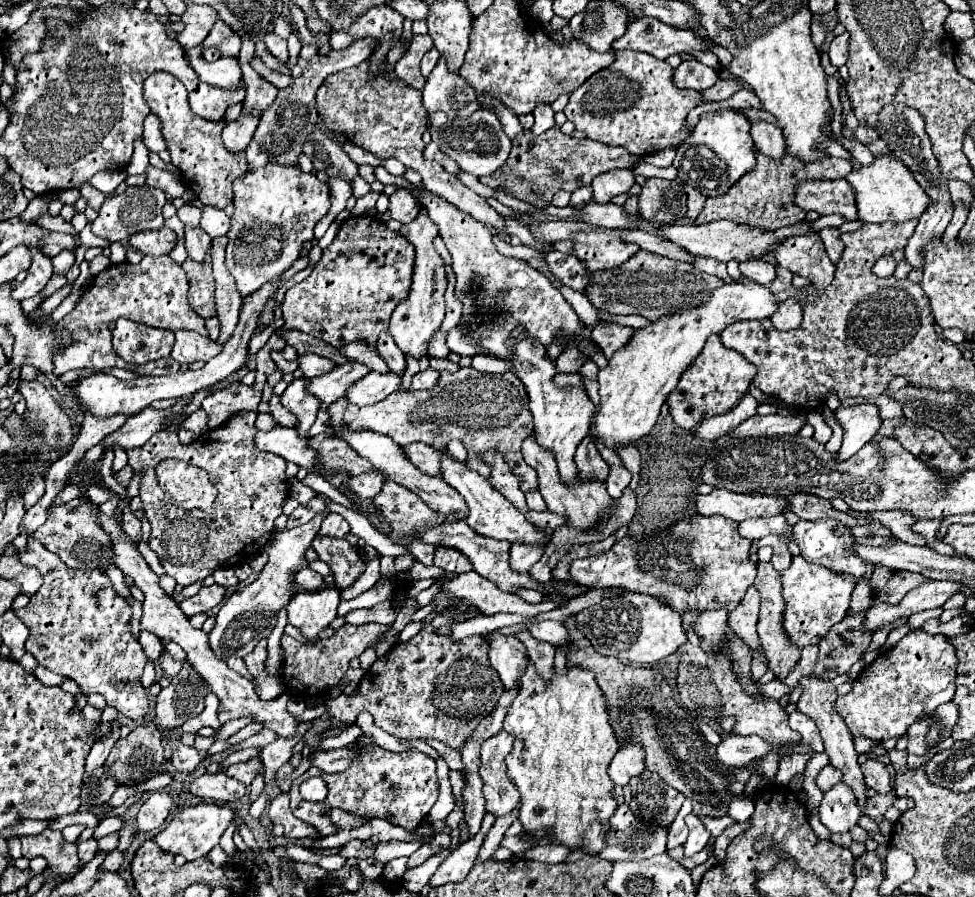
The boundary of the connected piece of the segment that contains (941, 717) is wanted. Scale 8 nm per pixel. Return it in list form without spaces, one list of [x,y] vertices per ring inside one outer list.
[[[946,703],[934,711],[934,715],[922,719],[920,723],[914,723],[908,731],[908,753],[914,755],[926,755],[932,749],[936,749],[944,739],[950,737],[952,727],[958,719],[958,709],[954,703]]]

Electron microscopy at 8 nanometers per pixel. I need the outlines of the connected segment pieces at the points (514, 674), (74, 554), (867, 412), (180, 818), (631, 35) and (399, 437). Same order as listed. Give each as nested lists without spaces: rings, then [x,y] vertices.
[[[488,633],[488,643],[490,643],[490,663],[498,671],[504,687],[518,689],[520,679],[530,663],[526,645],[516,637],[504,637],[498,633]]]
[[[72,499],[68,503],[54,507],[46,523],[34,531],[34,537],[72,569],[106,571],[106,567],[114,563],[114,553],[112,553],[112,541],[108,539],[110,533],[102,529],[102,525],[98,523],[98,515],[100,509],[90,499]]]
[[[864,403],[856,407],[840,407],[834,415],[844,429],[844,441],[836,457],[840,462],[850,459],[856,451],[860,451],[880,429],[882,423],[878,415],[878,407],[872,403]]]
[[[200,803],[196,807],[188,807],[182,809],[170,823],[166,829],[158,831],[158,835],[154,837],[154,843],[172,855],[184,855],[188,861],[204,857],[210,853],[212,847],[218,845],[224,829],[228,827],[228,823],[234,819],[234,811],[230,807],[222,807],[222,805],[208,805],[208,803]]]
[[[640,17],[628,25],[622,39],[614,41],[612,49],[634,49],[654,55],[656,59],[668,59],[674,53],[710,51],[716,43],[710,37],[700,37],[690,29],[676,29],[654,17]]]
[[[458,369],[456,373],[440,373],[440,381],[438,385],[434,385],[432,389],[426,391],[404,391],[404,393],[394,393],[388,395],[384,401],[378,401],[374,405],[366,405],[366,407],[358,407],[348,403],[346,399],[338,399],[338,403],[332,403],[328,407],[330,413],[330,423],[334,423],[336,427],[342,427],[342,423],[350,423],[350,427],[362,427],[362,429],[370,429],[382,435],[388,435],[394,443],[398,445],[410,445],[416,441],[422,441],[426,445],[432,445],[436,449],[446,449],[448,441],[458,439],[464,443],[466,451],[468,451],[468,459],[466,465],[472,471],[478,471],[480,475],[484,475],[486,479],[490,477],[490,467],[480,459],[482,453],[496,449],[504,461],[510,465],[510,469],[514,471],[514,475],[520,475],[522,479],[522,493],[530,493],[530,491],[538,491],[538,473],[536,469],[532,469],[524,457],[522,457],[522,441],[526,437],[532,435],[534,423],[532,423],[532,415],[528,409],[528,393],[526,387],[522,385],[522,381],[514,375],[514,373],[482,373],[476,369]]]

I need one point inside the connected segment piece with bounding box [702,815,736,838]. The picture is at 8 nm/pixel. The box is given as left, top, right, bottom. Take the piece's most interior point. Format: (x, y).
(715, 826)

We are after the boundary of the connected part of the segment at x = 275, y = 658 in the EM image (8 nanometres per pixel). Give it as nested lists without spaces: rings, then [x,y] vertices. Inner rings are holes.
[[[286,609],[278,611],[276,617],[276,627],[272,631],[272,635],[268,637],[268,659],[266,659],[266,671],[270,675],[278,675],[280,663],[282,663],[282,649],[280,649],[280,637],[284,633],[284,625],[288,623],[286,619]]]

